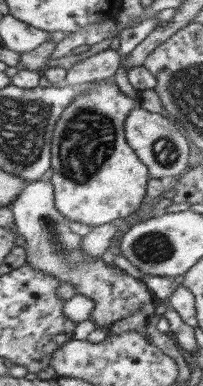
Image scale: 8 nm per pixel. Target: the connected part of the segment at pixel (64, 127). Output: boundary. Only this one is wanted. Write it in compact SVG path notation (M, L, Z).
M103 80L100 82L95 82L91 84L91 87L83 92L81 95L78 95L62 113L62 117L59 118L59 121L54 129L54 139L51 141L52 144L52 177L50 179L54 184L55 188L55 197L56 205L62 211L64 216L67 216L70 221L78 221L83 225L93 227L101 227L103 225L111 225L115 219L121 219L121 217L127 217L131 213L135 213L139 209L139 205L149 198L148 196L148 183L152 178L150 176L150 169L148 165L138 156L138 153L130 146L130 143L126 138L126 121L130 116L130 113L134 111L135 108L139 107L138 99L131 99L119 89L119 85L109 80Z

